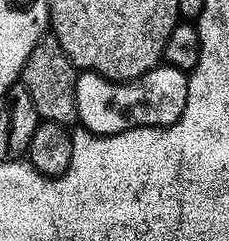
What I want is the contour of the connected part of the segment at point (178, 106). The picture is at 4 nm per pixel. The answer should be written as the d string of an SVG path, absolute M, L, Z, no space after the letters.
M160 66L149 70L144 76L138 76L136 80L103 80L99 88L99 109L95 112L95 124L93 130L99 136L112 136L121 134L130 128L168 128L173 122L185 114L185 102L189 102L189 82L188 73Z

